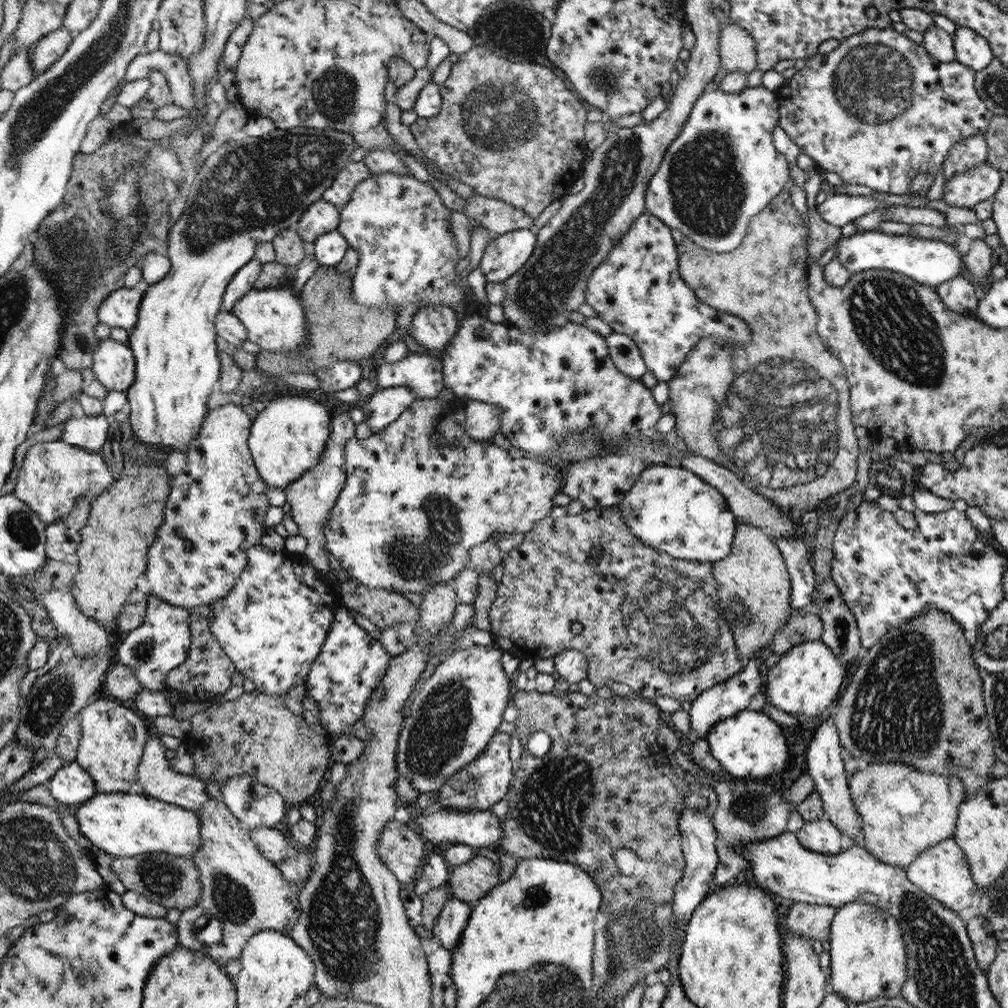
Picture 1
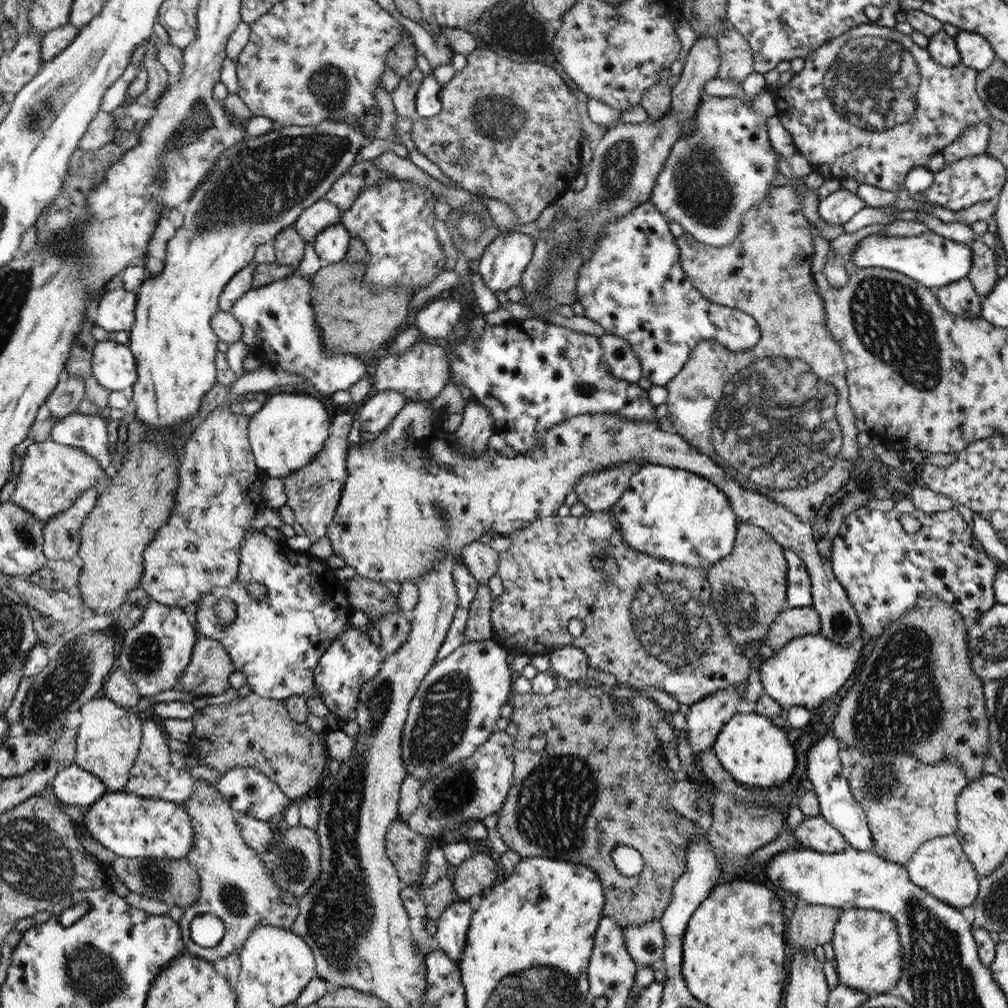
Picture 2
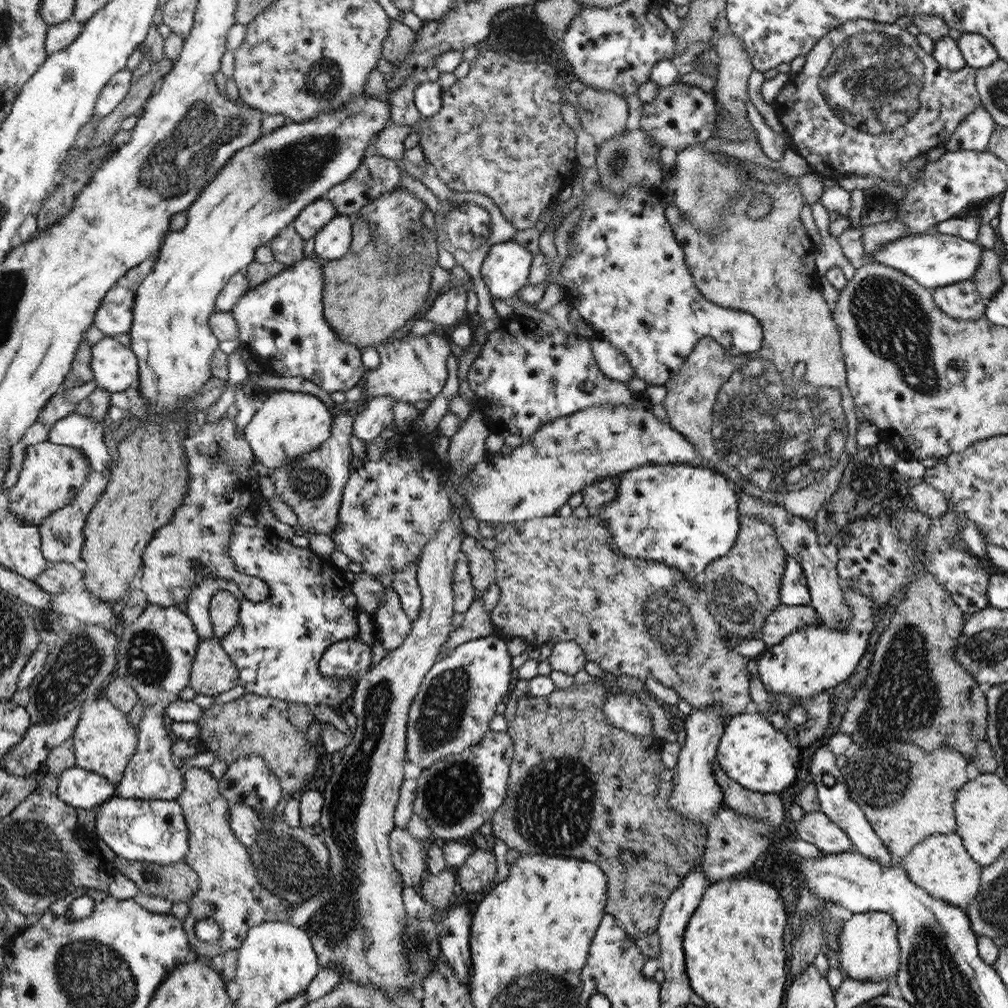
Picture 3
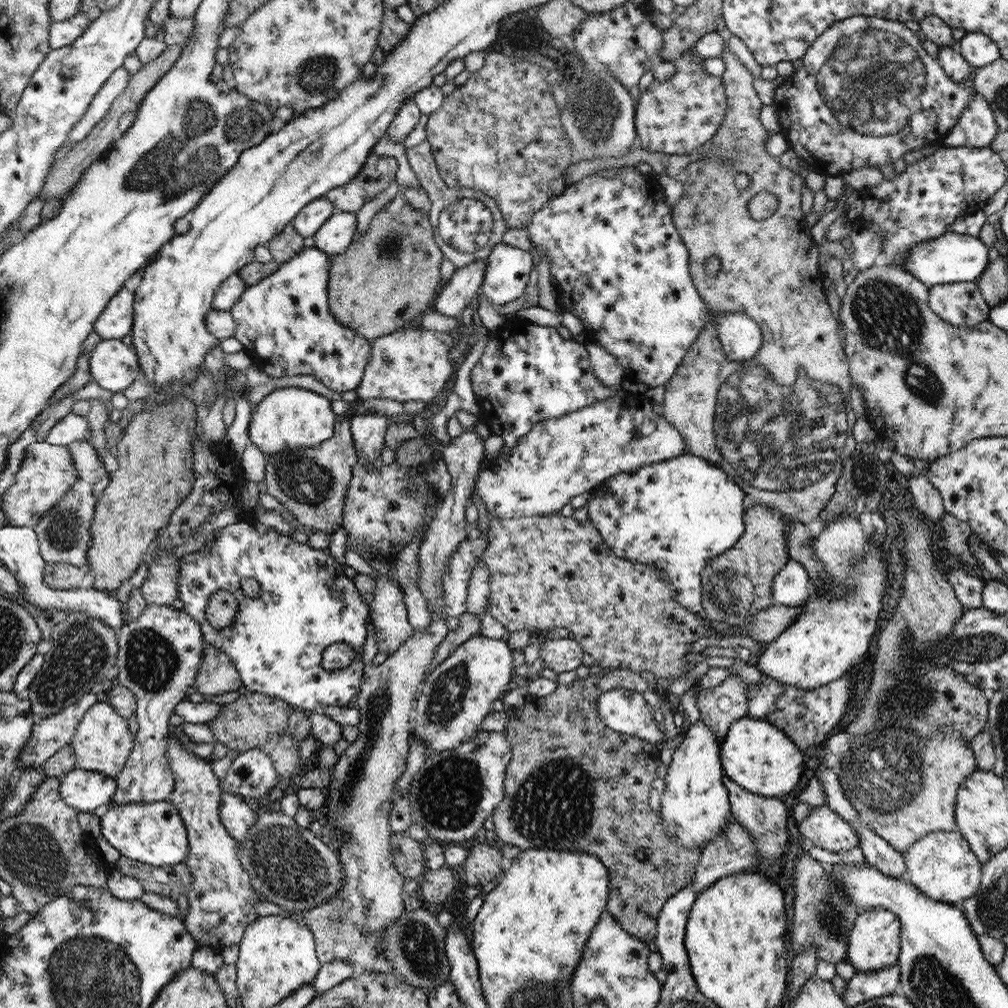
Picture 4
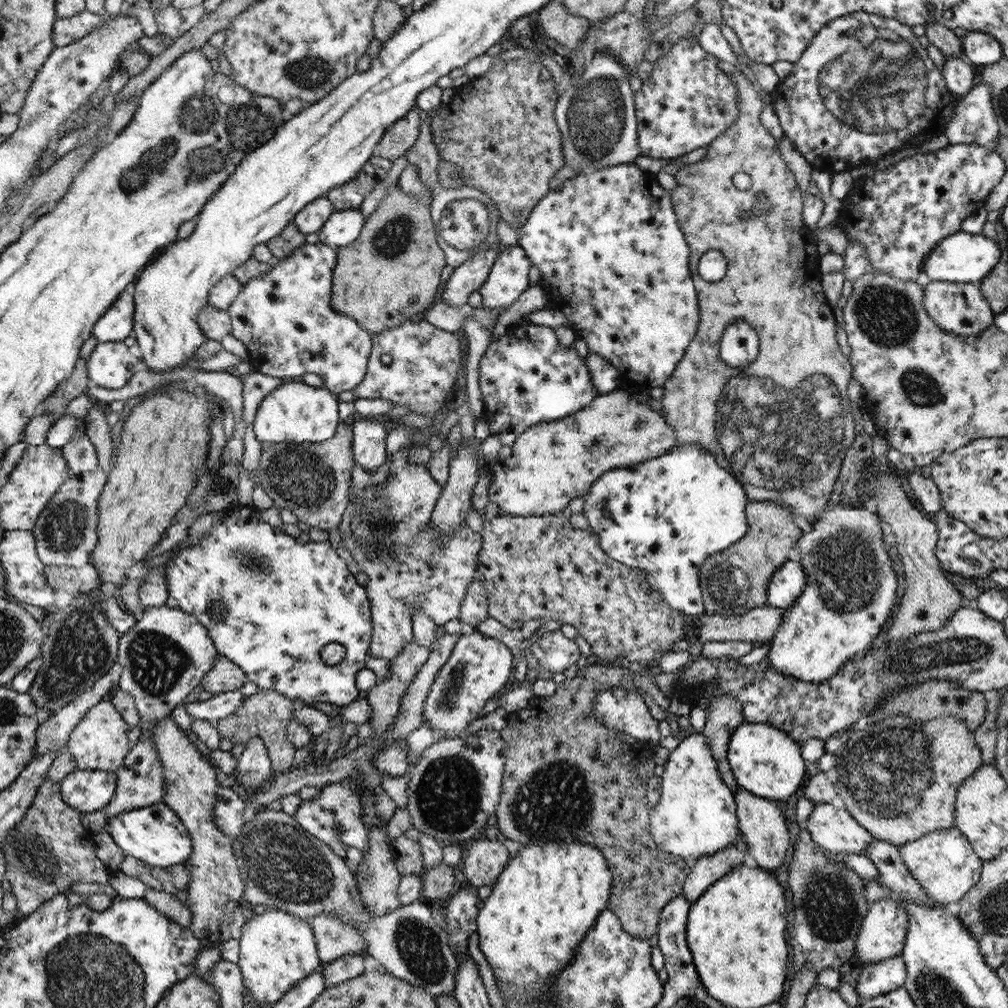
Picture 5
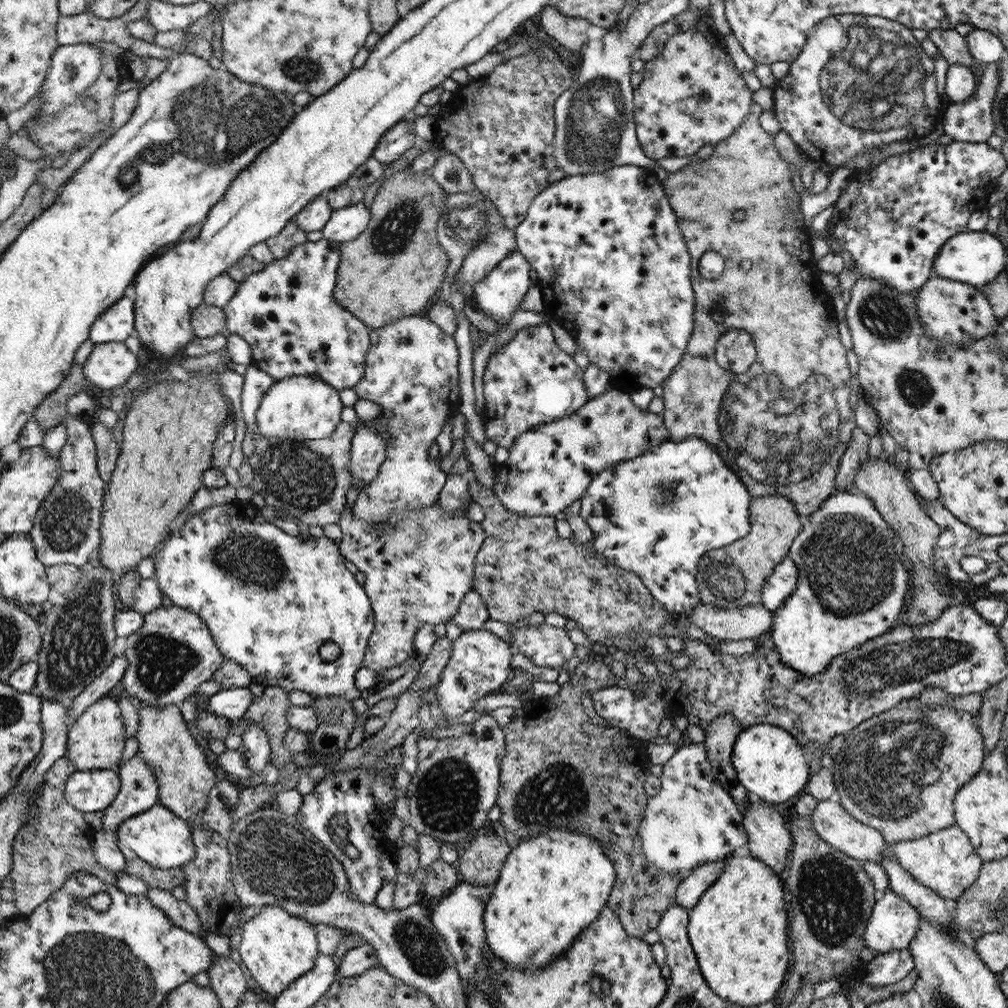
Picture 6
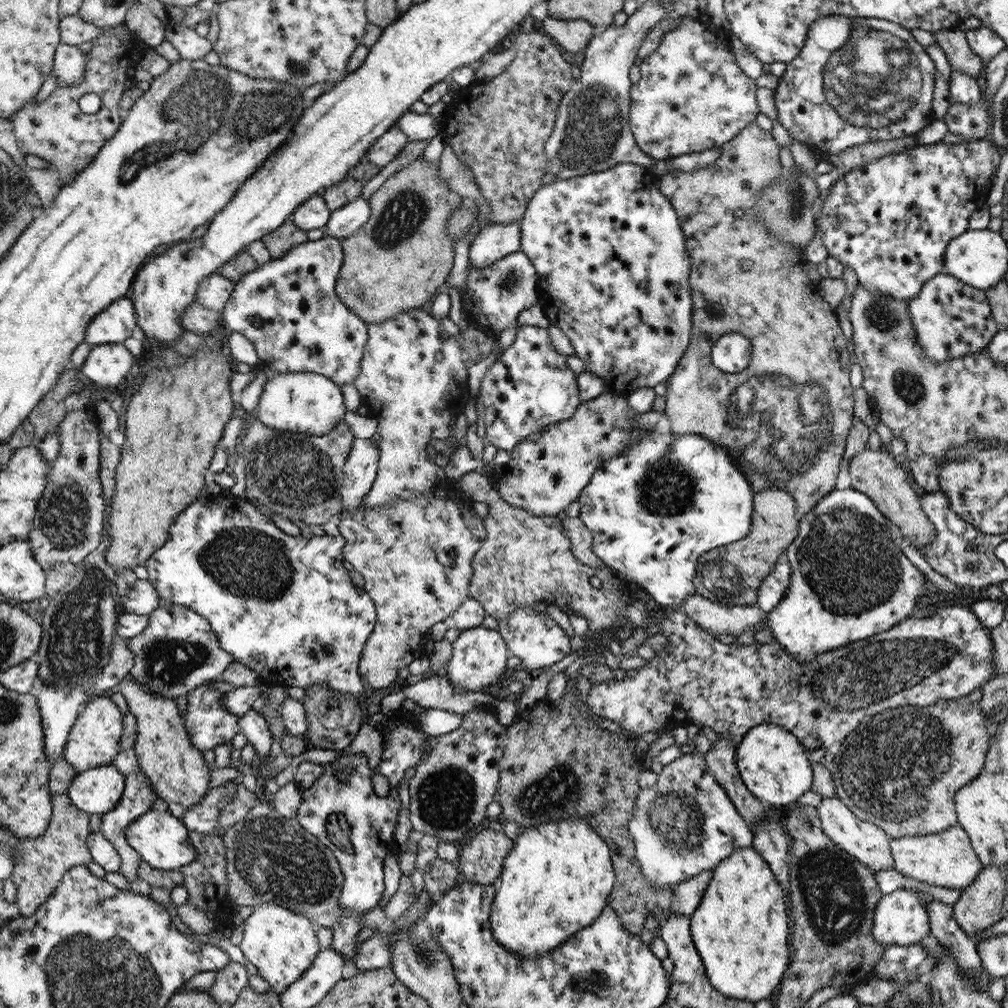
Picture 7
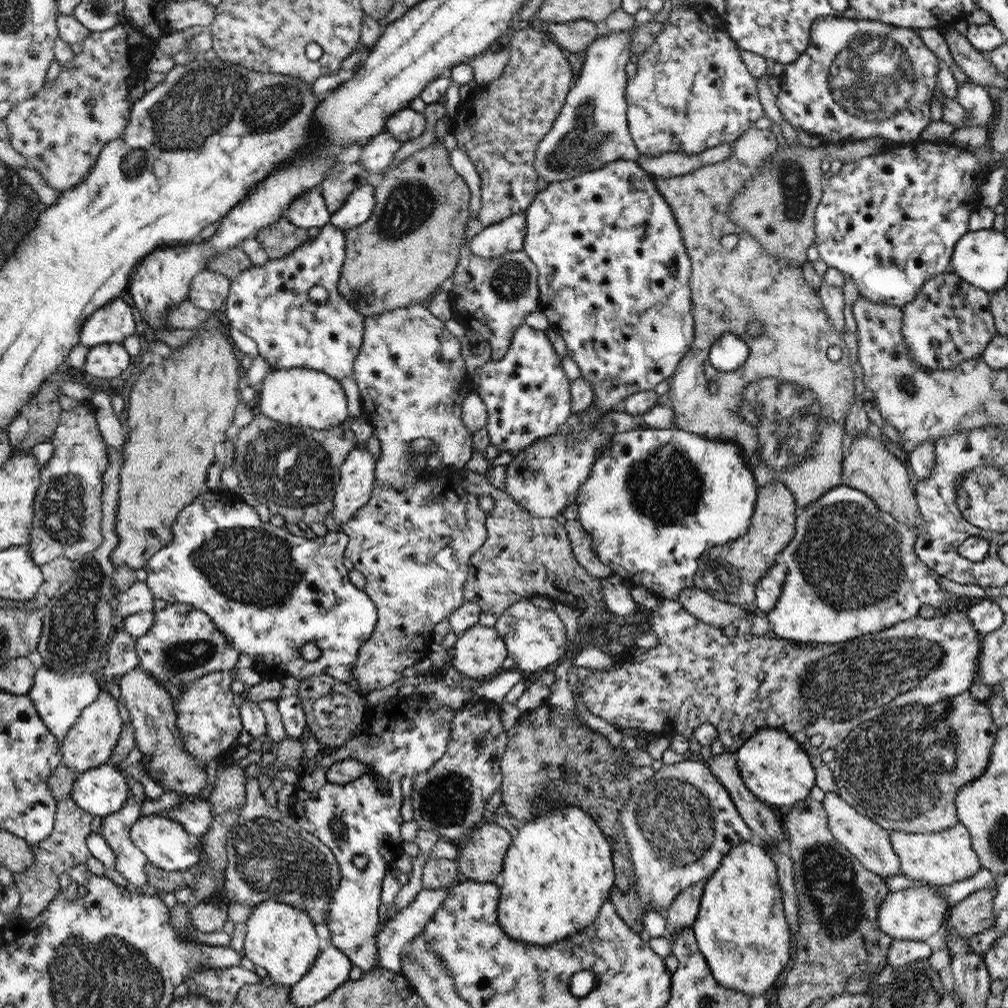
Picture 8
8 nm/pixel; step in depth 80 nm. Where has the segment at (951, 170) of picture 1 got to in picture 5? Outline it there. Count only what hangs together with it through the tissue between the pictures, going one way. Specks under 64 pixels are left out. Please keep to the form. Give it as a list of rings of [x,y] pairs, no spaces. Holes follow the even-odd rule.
[[[984,83],[959,98],[946,130],[949,144],[988,146],[999,135],[998,117],[992,104],[992,89]]]

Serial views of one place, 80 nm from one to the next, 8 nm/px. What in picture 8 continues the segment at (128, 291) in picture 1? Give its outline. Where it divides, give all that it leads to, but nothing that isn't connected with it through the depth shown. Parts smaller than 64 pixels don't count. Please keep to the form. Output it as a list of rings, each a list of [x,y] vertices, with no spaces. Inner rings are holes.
[[[116,299],[88,319],[83,328],[83,342],[92,348],[101,344],[126,342],[136,330],[132,305]]]

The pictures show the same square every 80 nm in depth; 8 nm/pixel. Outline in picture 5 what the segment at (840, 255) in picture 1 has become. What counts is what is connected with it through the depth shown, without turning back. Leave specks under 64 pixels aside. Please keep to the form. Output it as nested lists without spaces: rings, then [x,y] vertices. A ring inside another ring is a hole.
[[[955,232],[940,242],[939,246],[927,256],[923,264],[923,281],[940,280],[951,283],[979,284],[994,272],[1000,260],[1000,247],[996,239],[990,239],[982,234]]]

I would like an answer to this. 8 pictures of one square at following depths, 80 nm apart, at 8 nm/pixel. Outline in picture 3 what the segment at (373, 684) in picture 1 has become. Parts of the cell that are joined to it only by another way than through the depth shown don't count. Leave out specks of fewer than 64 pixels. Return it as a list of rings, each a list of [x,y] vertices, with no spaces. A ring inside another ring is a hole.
[[[346,639],[331,644],[319,660],[319,671],[327,678],[356,680],[372,667],[372,649],[361,639]]]

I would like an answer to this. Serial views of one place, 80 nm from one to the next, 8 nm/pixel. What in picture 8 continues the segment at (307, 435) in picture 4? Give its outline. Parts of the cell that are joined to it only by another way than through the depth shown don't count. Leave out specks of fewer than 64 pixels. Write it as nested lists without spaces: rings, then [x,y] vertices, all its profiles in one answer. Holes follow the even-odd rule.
[[[312,368],[271,369],[260,382],[258,410],[268,419],[282,425],[304,426],[325,430],[346,421],[348,408],[340,382],[326,372]]]

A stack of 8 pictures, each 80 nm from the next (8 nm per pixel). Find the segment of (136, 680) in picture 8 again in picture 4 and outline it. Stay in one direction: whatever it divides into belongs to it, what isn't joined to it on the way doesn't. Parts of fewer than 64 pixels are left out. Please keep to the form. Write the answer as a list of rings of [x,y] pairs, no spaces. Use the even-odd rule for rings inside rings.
[[[169,736],[168,742],[169,765],[176,780],[175,792],[168,801],[179,810],[186,824],[190,852],[184,863],[193,876],[192,890],[187,894],[190,908],[182,922],[199,947],[223,950],[242,942],[250,924],[261,918],[260,903],[263,900],[241,863],[238,841],[221,820],[221,782],[214,776],[210,763],[194,758],[178,739]]]

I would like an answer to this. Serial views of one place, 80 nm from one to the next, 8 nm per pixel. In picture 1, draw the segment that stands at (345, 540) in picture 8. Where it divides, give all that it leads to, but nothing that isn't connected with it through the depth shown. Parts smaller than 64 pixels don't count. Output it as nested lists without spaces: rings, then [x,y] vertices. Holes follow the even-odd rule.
[[[258,543],[249,551],[247,567],[244,568],[231,594],[222,600],[217,600],[214,604],[210,604],[210,608],[214,609],[214,617],[211,617],[211,615],[208,617],[211,622],[211,631],[219,639],[219,644],[226,650],[227,656],[231,657],[236,663],[236,668],[240,669],[240,673],[256,684],[256,690],[262,691],[267,695],[285,696],[290,691],[290,688],[296,685],[305,686],[308,674],[316,658],[321,654],[323,644],[326,642],[332,624],[335,622],[335,610],[343,605],[340,591],[326,578],[327,572],[320,572],[304,555],[293,554],[287,549],[286,552],[274,552],[267,545]]]

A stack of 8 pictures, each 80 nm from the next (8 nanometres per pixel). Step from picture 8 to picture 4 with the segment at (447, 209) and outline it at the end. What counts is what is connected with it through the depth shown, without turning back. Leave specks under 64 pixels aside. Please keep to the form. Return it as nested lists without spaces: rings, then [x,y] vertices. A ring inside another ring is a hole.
[[[407,201],[400,208],[400,212],[392,213],[384,207],[371,220],[370,226],[364,236],[357,235],[354,242],[342,254],[331,255],[330,270],[330,309],[331,315],[335,317],[343,326],[351,326],[360,336],[367,338],[373,342],[376,338],[380,338],[380,334],[390,334],[396,332],[398,328],[406,326],[406,322],[410,322],[416,314],[422,314],[426,310],[426,306],[430,304],[430,296],[432,290],[436,294],[436,288],[440,284],[440,262],[442,262],[442,252],[435,241],[436,230],[431,226],[428,215],[424,215],[418,209],[412,207]]]

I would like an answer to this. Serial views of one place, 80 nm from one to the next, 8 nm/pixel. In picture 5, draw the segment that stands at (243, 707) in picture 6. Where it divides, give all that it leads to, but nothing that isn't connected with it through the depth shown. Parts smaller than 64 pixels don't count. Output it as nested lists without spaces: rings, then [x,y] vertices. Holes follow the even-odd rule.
[[[240,689],[222,692],[216,695],[208,695],[204,702],[192,701],[186,704],[186,712],[194,720],[207,720],[213,723],[219,719],[234,714],[238,708],[242,708],[246,696]]]

